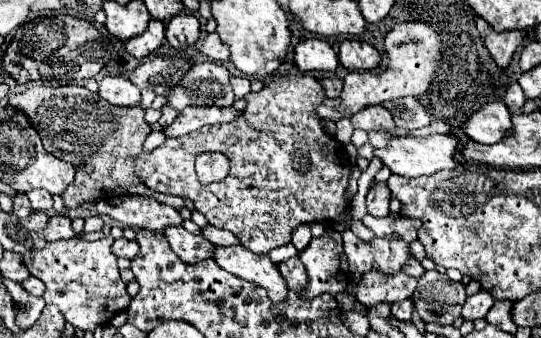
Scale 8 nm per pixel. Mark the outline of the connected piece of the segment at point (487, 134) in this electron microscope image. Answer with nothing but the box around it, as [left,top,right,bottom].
[462,101,512,143]

